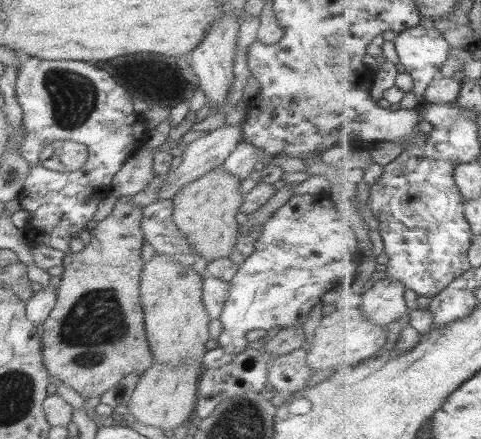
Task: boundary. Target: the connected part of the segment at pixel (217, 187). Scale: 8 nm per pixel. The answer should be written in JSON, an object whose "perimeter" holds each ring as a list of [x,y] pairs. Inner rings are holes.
{"perimeter":[[[217,166],[207,174],[187,182],[179,192],[171,198],[174,213],[171,216],[175,227],[179,229],[189,241],[190,250],[207,262],[216,258],[227,257],[235,251],[238,223],[235,216],[241,207],[244,194],[239,185],[241,182]]]}

